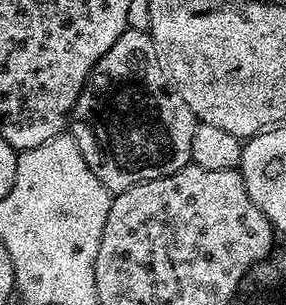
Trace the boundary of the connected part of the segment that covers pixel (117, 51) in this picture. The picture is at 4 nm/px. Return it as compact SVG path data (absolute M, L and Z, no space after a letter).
M129 29L118 37L118 41L114 41L114 45L110 45L106 57L98 60L88 74L70 116L70 133L78 149L82 149L82 157L86 157L86 165L90 165L94 177L98 177L109 192L115 193L130 189L142 181L166 177L189 166L192 163L190 141L194 141L197 122L190 105L182 101L172 86L151 34L140 29Z

